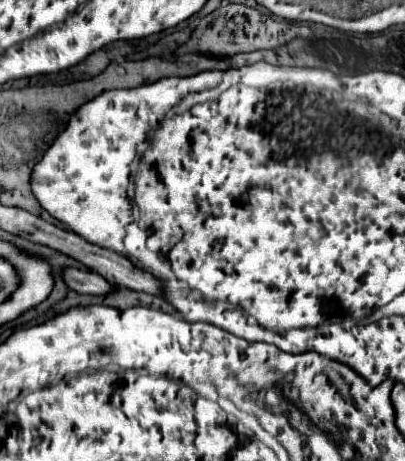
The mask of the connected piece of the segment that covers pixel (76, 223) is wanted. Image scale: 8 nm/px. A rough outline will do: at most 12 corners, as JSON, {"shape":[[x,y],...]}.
{"shape":[[222,71],[84,102],[32,170],[38,204],[124,254],[138,144]]}

